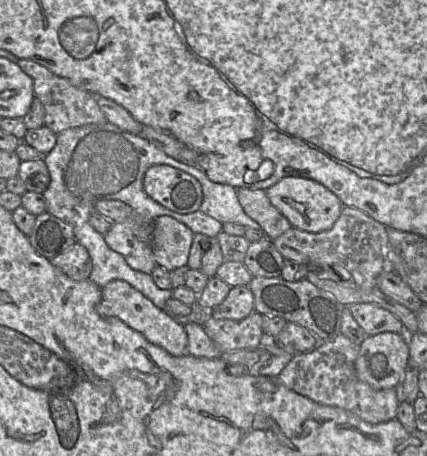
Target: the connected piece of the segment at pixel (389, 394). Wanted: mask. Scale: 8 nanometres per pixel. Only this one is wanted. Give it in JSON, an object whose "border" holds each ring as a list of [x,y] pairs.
{"border":[[[339,334],[333,340],[320,341],[309,352],[296,354],[278,377],[288,389],[299,395],[321,405],[350,411],[370,424],[395,419],[400,404],[396,388],[376,390],[358,378],[355,362],[359,350],[359,345]]]}

